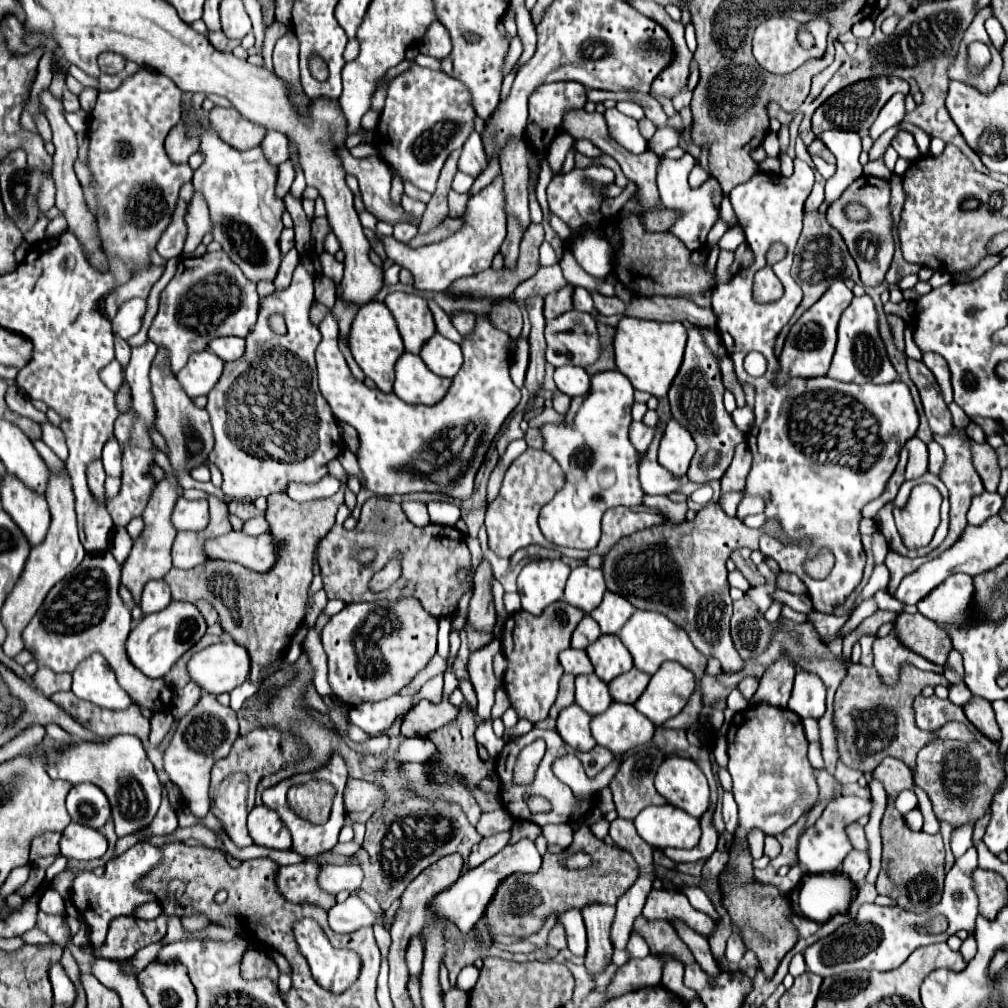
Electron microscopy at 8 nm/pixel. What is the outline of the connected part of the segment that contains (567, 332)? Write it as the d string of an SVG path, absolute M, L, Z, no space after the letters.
M570 310L570 312L562 314L560 318L554 318L552 322L548 322L546 324L546 342L548 342L546 360L552 366L574 364L574 366L588 368L588 366L592 366L600 358L600 336L598 336L598 328L596 328L594 318L588 312Z

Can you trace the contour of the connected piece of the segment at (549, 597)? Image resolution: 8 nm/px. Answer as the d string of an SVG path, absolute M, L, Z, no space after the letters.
M532 560L518 574L522 610L538 616L546 606L564 596L570 566L562 560Z

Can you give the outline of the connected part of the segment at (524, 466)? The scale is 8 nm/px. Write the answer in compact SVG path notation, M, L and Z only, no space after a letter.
M528 448L524 454L520 454L504 474L500 494L486 508L486 528L488 528L490 548L500 558L512 558L516 550L530 544L552 548L552 542L548 542L538 528L538 514L542 506L550 502L564 484L566 484L566 476L560 464L546 450Z

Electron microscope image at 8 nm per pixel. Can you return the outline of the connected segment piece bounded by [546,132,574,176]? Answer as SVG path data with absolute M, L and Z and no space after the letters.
M564 132L564 134L560 134L558 138L554 138L554 142L552 142L550 150L548 150L548 158L546 158L554 176L562 172L564 158L566 158L566 152L570 150L572 142L574 142L574 138L572 138L570 134L566 134L566 132Z

